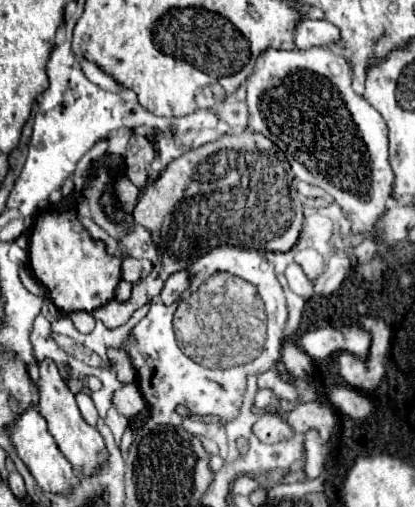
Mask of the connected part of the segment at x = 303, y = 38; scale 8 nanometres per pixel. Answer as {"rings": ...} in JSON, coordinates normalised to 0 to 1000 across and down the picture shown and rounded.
{"rings":[[[725,34],[711,49],[711,89],[720,97],[745,97],[754,89],[793,89],[817,77],[817,57],[783,37]]]}

